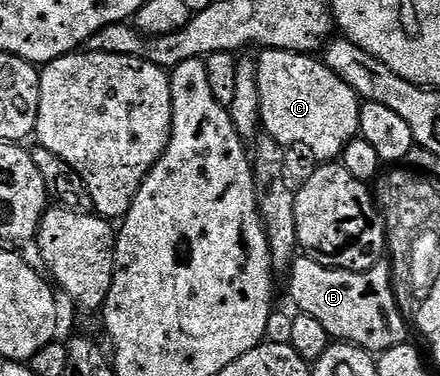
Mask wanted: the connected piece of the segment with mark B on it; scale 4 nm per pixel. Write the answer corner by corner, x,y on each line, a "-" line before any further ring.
298,257
291,262
288,274
291,301
301,314
316,317
328,329
331,340
351,343
371,353
407,342
407,316
398,308
389,262
377,263
367,271
342,271
339,267
325,267
316,259

